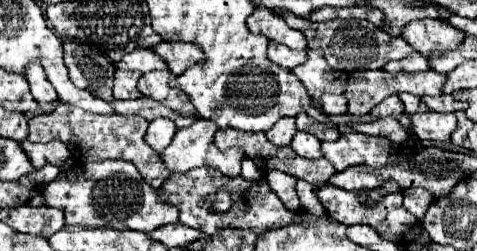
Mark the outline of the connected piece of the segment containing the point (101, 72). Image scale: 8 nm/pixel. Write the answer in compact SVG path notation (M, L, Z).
M66 40L64 44L64 64L70 72L70 80L74 86L90 90L94 96L114 102L112 96L112 78L114 64L100 52L90 46L74 40Z

